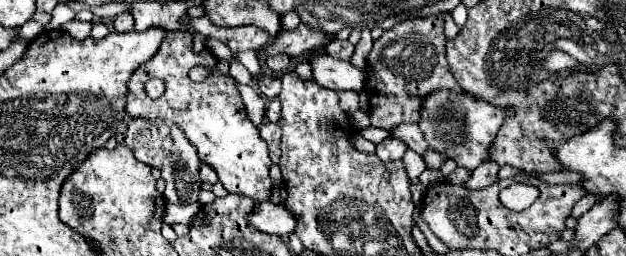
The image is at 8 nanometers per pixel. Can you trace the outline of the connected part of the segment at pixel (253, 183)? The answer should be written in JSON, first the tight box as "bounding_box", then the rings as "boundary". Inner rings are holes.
{"bounding_box":[126,31,272,201],"boundary":[[[168,31],[160,51],[144,63],[132,77],[130,77],[130,91],[126,99],[126,113],[130,117],[146,117],[146,119],[170,119],[174,121],[188,137],[188,141],[198,149],[198,155],[204,163],[214,167],[218,173],[220,183],[228,193],[246,195],[252,201],[268,201],[272,191],[270,167],[272,161],[268,157],[268,147],[264,139],[258,135],[258,127],[248,119],[246,107],[242,97],[236,89],[232,77],[220,75],[214,71],[216,57],[204,49],[194,53],[192,37],[182,31]],[[194,65],[202,65],[210,69],[210,77],[202,83],[194,83],[188,77],[188,71]],[[158,77],[166,83],[166,93],[158,99],[150,99],[144,91],[148,79]]]}

